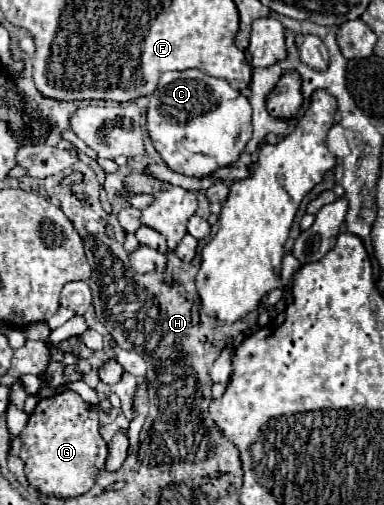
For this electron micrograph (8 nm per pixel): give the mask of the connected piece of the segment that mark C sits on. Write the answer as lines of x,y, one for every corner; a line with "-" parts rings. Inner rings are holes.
199,69
163,73
149,101
147,131
153,147
173,171
189,177
207,177
211,171
219,167
233,165
243,153
247,141
251,139
251,105
247,97
233,89
225,79
211,77

